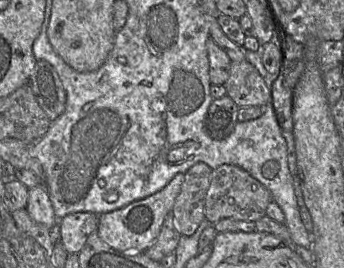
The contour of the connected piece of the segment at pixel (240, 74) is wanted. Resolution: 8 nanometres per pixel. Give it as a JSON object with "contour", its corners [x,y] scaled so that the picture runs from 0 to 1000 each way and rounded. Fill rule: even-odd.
{"contour":[[[718,224],[672,231],[666,287],[648,321],[695,403],[770,399],[785,381],[785,332]]]}

